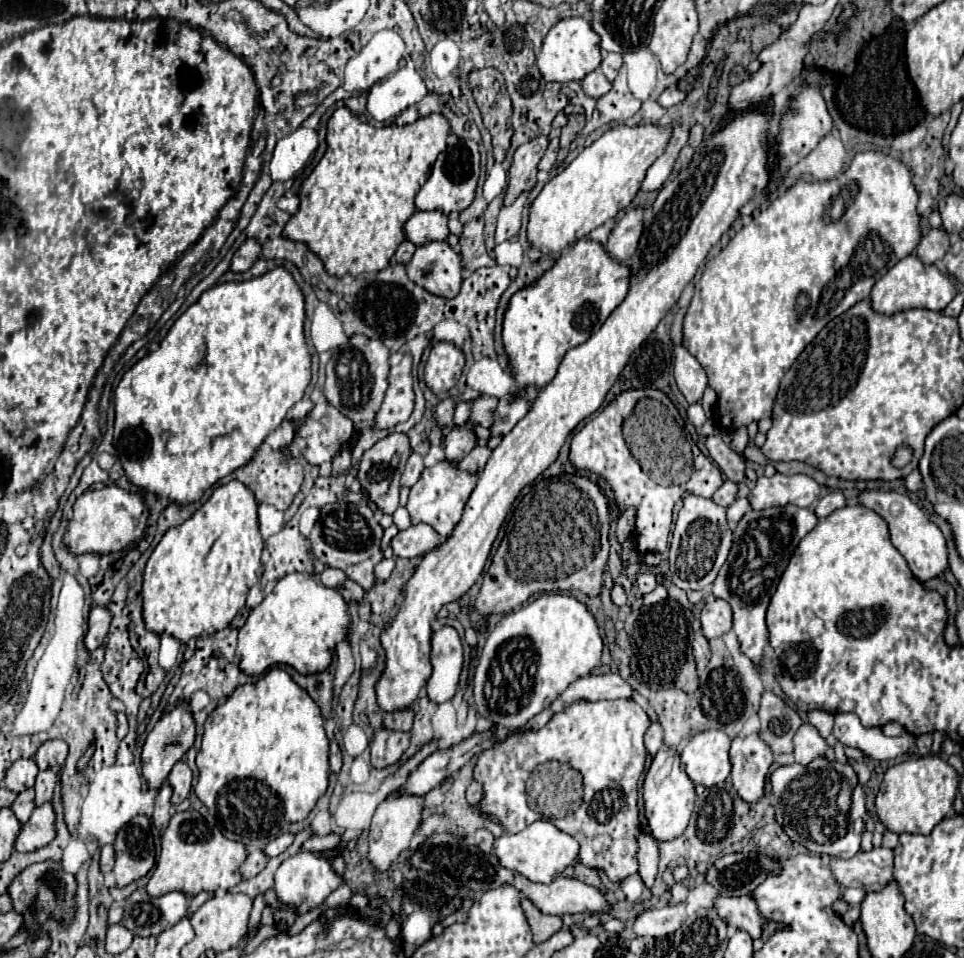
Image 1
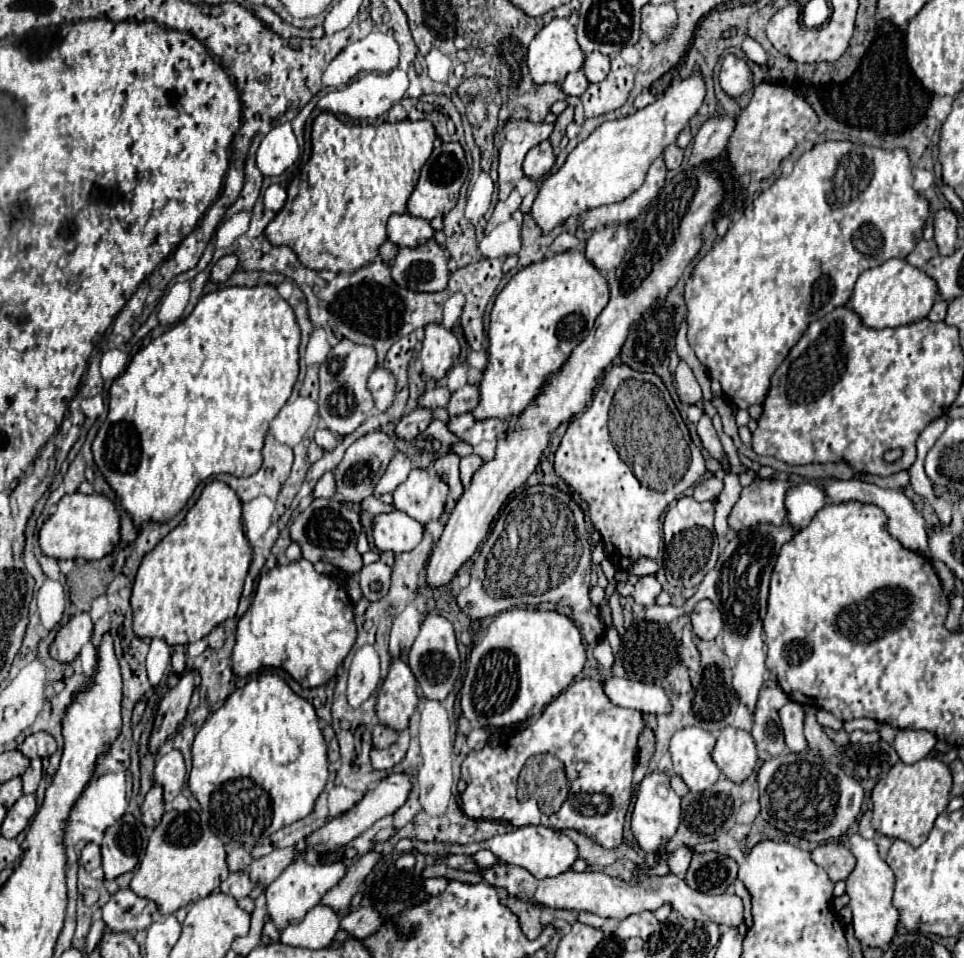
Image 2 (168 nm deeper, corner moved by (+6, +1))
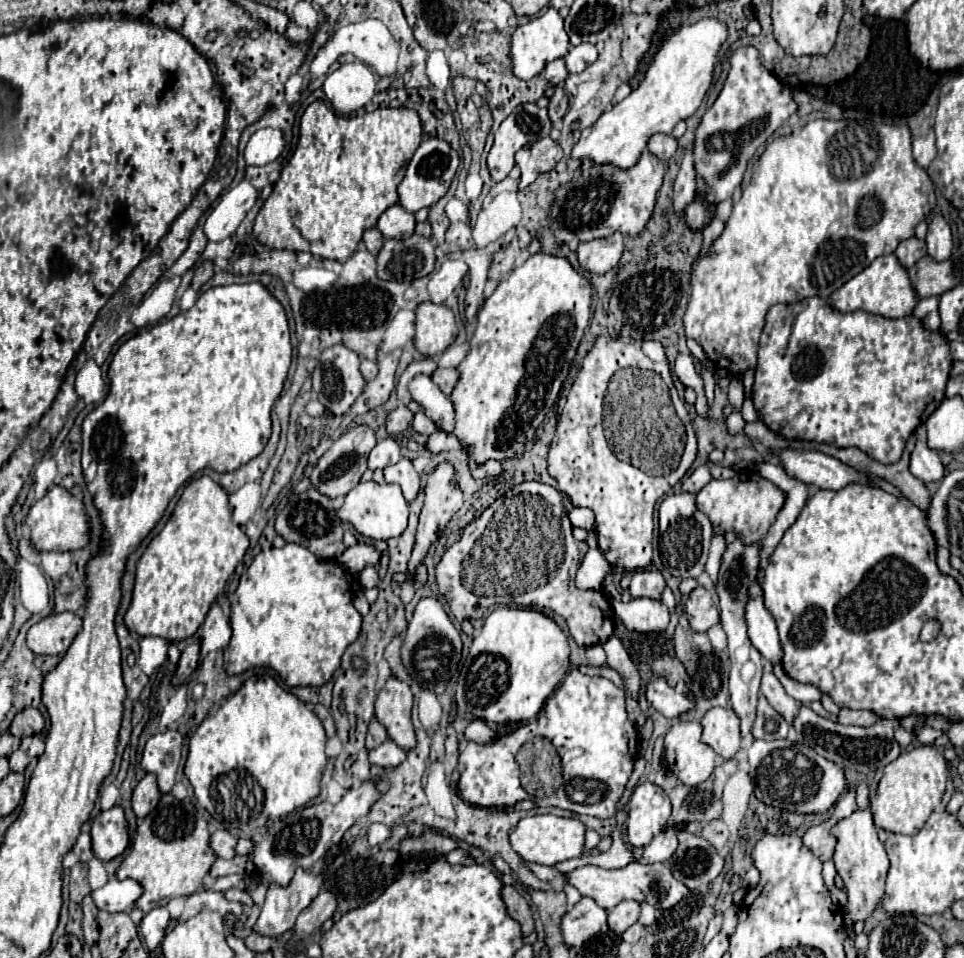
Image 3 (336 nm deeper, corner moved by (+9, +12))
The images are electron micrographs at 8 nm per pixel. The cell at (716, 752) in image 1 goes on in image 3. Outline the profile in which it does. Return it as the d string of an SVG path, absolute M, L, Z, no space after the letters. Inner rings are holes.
M682 720L666 734L666 766L686 786L702 784L714 770L716 752L700 742L702 726Z

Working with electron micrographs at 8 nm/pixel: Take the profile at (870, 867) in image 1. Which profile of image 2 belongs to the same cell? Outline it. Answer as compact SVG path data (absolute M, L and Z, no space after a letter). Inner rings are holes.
M837 841L819 845L817 849L813 849L811 857L815 857L813 861L827 871L833 883L845 881L855 869L855 855L843 843Z

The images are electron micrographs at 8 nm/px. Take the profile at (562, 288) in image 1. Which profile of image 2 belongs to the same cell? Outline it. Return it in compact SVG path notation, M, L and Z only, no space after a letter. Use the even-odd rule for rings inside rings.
M563 251L555 253L539 263L533 263L511 277L505 289L497 295L491 325L489 325L489 365L483 371L481 381L481 401L473 415L477 419L499 417L507 419L519 415L529 401L539 393L547 375L557 371L565 357L589 335L597 315L609 303L609 285L605 275L585 257L583 251Z

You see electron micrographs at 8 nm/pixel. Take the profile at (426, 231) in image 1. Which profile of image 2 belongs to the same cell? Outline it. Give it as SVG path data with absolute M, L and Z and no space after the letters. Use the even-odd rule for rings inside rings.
M403 213L403 215L391 215L387 223L387 235L389 241L393 241L399 247L417 247L433 239L435 229L427 219Z

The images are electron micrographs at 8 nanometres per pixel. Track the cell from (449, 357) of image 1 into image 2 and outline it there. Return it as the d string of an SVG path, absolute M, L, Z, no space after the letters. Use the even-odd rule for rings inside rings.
M427 325L423 349L419 353L419 363L423 373L439 381L459 359L459 341L453 331L447 331L443 325Z

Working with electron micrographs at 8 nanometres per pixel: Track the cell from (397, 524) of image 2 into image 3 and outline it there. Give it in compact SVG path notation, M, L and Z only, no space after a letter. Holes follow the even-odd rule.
M374 480L370 482L358 482L346 496L344 504L338 508L338 518L340 522L352 524L362 536L372 538L372 540L388 540L402 530L406 530L408 522L408 502L404 500L402 492L394 484L376 484Z

